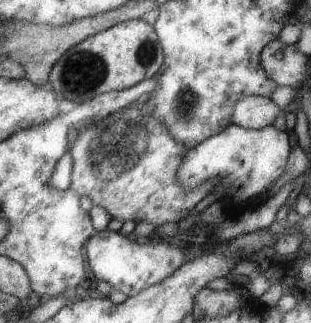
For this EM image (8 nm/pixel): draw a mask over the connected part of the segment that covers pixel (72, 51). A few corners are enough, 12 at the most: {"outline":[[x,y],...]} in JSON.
{"outline":[[129,19],[69,48],[57,96],[82,104],[157,75],[154,25]]}

